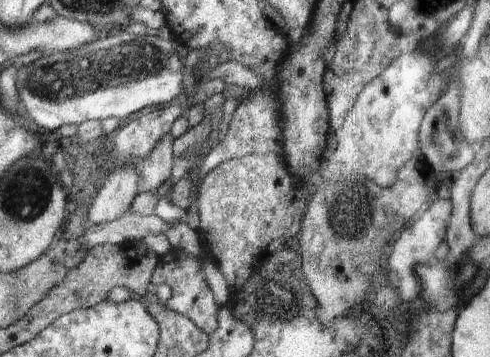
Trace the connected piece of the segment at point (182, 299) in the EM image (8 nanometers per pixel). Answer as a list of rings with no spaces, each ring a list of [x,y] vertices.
[[[170,248],[165,254],[159,256],[155,270],[151,277],[152,285],[168,285],[172,290],[172,296],[165,301],[168,309],[185,315],[192,323],[198,326],[208,337],[217,330],[220,318],[220,307],[212,297],[212,291],[204,279],[204,271],[200,265],[199,256],[188,253],[182,248]]]

